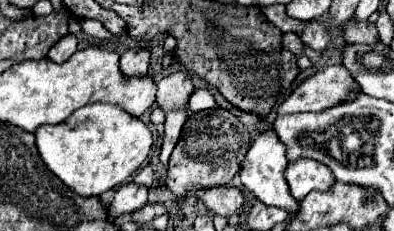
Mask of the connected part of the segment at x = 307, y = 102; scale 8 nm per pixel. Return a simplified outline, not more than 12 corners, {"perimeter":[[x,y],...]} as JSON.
{"perimeter":[[343,66],[305,78],[277,114],[321,112],[353,98],[357,84]]}

